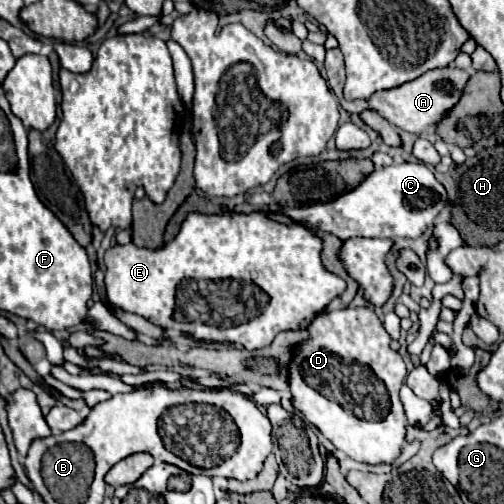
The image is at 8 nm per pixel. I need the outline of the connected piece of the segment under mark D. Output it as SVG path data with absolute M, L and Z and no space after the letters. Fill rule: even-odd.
M345 307L345 309L339 309L339 311L323 311L319 313L313 323L307 327L307 331L311 333L311 337L307 337L305 341L297 343L291 351L291 363L289 363L289 389L291 389L291 403L293 407L305 417L305 421L309 421L311 425L315 425L333 445L336 450L333 455L337 455L339 459L343 459L343 463L338 460L340 470L343 473L347 473L350 470L363 471L363 463L391 463L397 455L399 455L399 449L401 449L401 443L405 439L405 425L407 425L407 419L405 419L405 413L403 413L403 407L401 407L401 401L399 401L399 387L401 383L405 381L407 377L407 369L405 369L405 361L399 353L395 353L389 345L391 345L391 337L389 333L383 329L383 323L379 321L379 317L375 315L375 311L371 307ZM361 463L361 469L356 468L357 464Z

